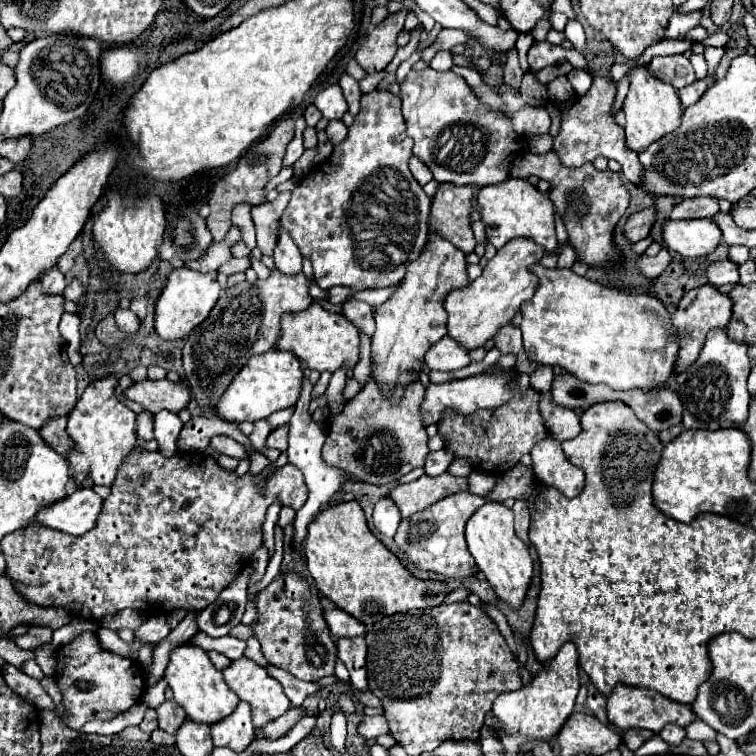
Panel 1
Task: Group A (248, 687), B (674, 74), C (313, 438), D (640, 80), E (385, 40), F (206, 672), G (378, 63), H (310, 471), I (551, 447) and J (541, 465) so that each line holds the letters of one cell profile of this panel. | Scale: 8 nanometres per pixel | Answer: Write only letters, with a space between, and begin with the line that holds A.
A
B
C H
D
E G
F
I J

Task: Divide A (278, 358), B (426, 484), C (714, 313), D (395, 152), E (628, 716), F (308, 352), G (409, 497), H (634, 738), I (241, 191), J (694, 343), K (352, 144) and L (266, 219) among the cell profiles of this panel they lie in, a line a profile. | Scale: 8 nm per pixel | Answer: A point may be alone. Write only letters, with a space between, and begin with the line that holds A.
A
B G
C J
D K
E
F
H
I
L

